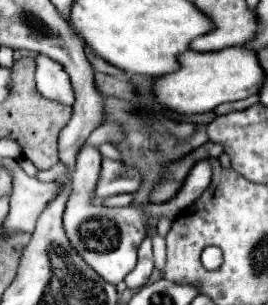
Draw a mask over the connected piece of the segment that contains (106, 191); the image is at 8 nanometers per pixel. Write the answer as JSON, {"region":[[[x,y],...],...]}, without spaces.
{"region":[[[104,158],[100,180],[94,190],[96,198],[108,198],[114,194],[134,194],[140,188],[140,174],[128,164],[120,164]]]}

